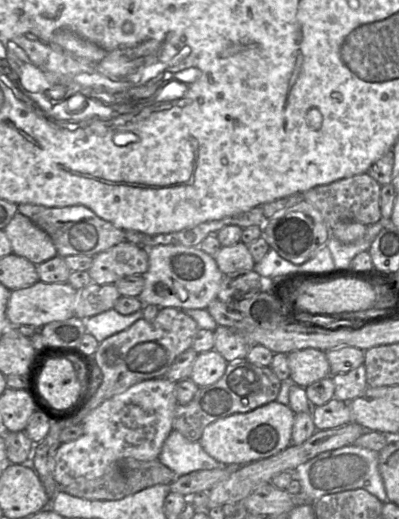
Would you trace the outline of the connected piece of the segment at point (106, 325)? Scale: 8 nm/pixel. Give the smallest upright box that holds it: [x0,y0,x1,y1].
[82,308,143,343]

